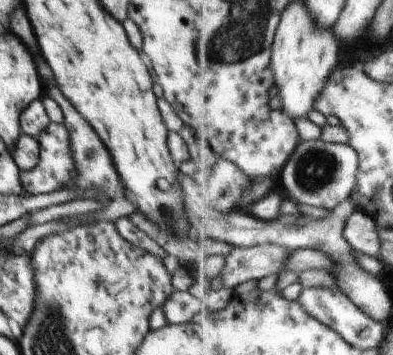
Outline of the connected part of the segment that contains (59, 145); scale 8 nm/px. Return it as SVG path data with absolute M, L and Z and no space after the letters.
M51 122L36 139L40 147L40 156L37 165L31 171L20 172L21 185L29 196L48 194L60 187L71 185L76 178L77 170L70 152L70 133L62 124Z

